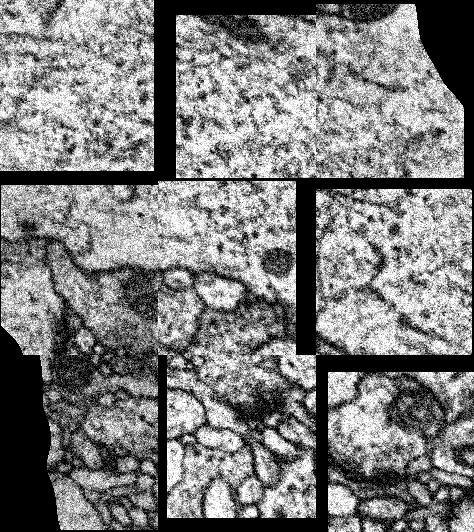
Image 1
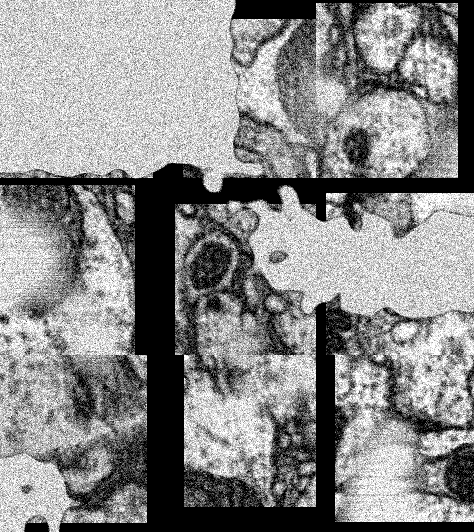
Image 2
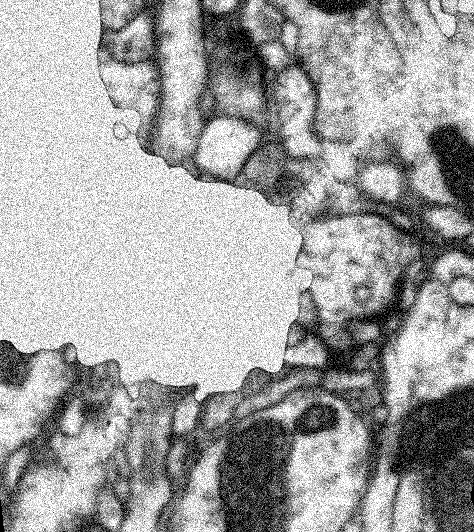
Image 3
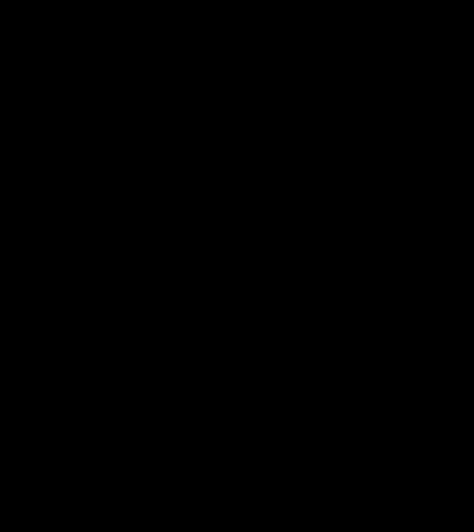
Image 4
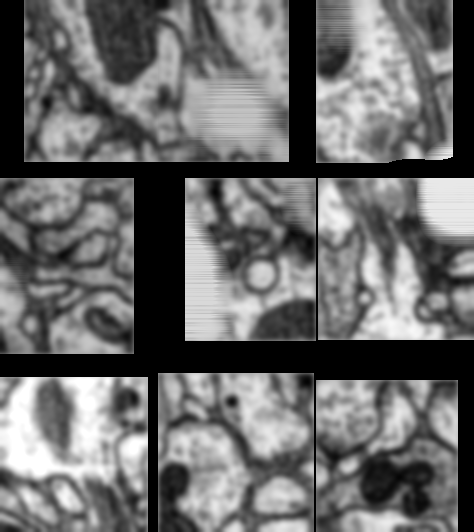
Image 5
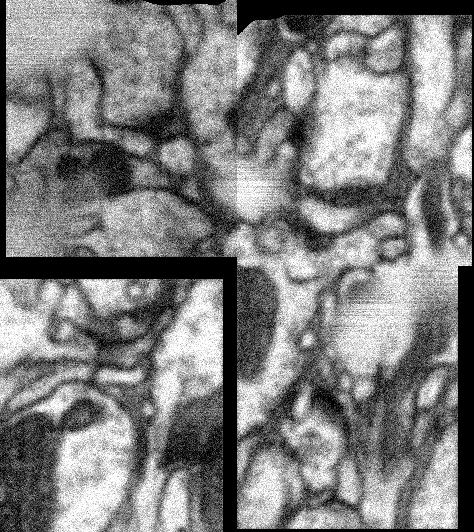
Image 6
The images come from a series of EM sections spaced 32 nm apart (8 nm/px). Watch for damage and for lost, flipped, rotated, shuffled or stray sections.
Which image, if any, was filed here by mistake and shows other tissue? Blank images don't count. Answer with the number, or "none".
1

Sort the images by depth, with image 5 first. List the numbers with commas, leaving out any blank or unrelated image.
5, 6, 3, 2

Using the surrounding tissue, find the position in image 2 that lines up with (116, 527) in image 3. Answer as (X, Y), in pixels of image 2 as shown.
(349, 86)

